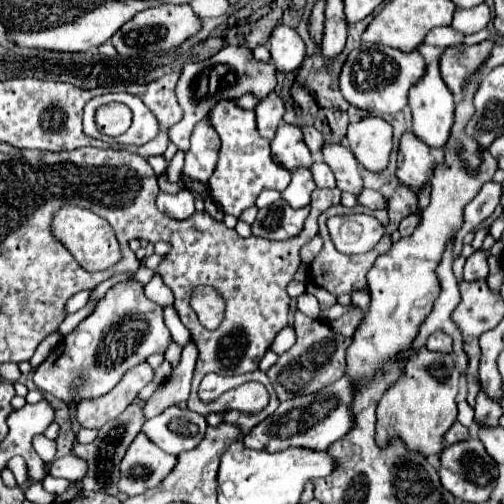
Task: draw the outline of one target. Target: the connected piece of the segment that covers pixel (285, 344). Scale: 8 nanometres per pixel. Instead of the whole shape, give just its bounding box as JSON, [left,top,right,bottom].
[271,325,295,355]

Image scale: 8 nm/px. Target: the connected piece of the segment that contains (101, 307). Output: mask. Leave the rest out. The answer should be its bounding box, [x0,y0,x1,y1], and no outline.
[33,281,171,403]

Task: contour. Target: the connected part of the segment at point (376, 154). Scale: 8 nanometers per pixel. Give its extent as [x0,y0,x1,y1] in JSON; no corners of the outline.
[347,117,393,173]

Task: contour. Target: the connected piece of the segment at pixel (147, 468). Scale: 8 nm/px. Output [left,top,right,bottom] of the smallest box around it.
[117,433,177,497]

